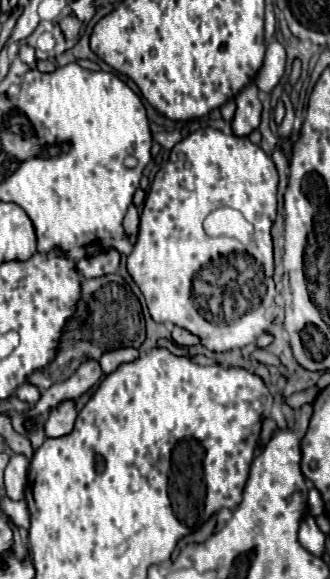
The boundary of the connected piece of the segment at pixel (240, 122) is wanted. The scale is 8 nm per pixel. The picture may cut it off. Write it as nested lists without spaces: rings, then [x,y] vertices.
[[[250,82],[240,94],[235,97],[236,111],[232,118],[232,134],[236,136],[250,136],[252,130],[260,124],[260,100],[258,100],[258,86]]]

